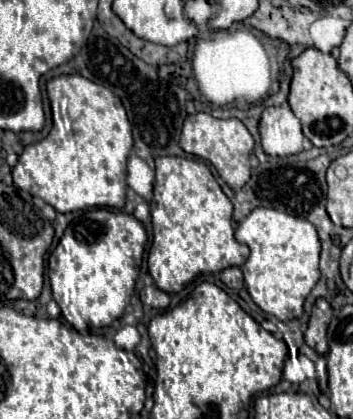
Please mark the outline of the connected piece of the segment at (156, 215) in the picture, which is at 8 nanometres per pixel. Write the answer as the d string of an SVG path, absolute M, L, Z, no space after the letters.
M157 157L155 159L155 189L151 205L151 221L153 221L153 243L149 249L149 273L155 285L165 293L175 293L183 285L187 285L199 273L213 273L223 271L227 267L241 267L247 257L249 249L235 241L231 213L233 205L227 195L221 191L219 183L211 175L209 167L195 159L185 157Z

